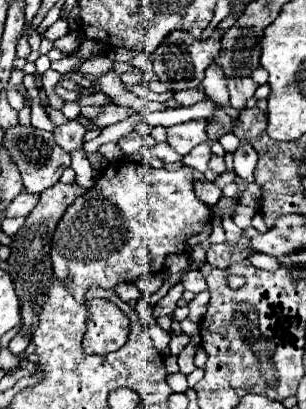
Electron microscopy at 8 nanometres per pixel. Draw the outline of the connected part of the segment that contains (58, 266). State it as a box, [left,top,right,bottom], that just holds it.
[51,160,211,302]

